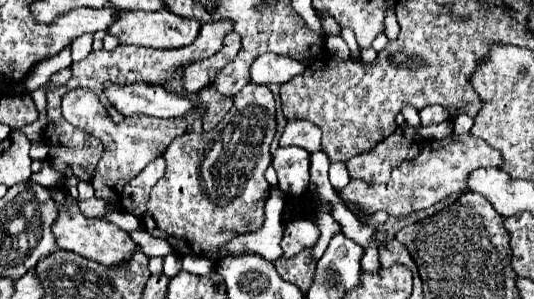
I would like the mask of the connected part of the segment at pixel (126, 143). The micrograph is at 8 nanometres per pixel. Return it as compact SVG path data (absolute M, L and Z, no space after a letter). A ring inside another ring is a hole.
M74 89L62 97L62 115L74 127L84 129L86 133L98 137L104 145L104 155L96 167L92 187L98 199L106 199L112 205L118 203L124 185L134 179L150 161L160 157L172 139L184 135L188 131L186 119L158 119L148 115L130 115L122 123L114 123L96 93L90 89Z

